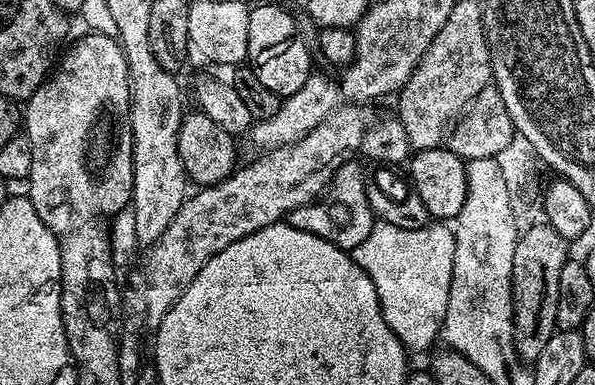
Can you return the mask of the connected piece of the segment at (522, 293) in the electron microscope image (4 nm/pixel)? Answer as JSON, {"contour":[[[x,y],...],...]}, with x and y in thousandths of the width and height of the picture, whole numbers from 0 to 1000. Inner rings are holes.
{"contour":[[[918,579],[894,584],[876,603],[864,642],[864,704],[861,706],[861,847],[867,922],[876,940],[897,943],[918,891],[938,862],[938,725],[945,725],[945,694],[958,673],[956,629],[931,590]]]}

